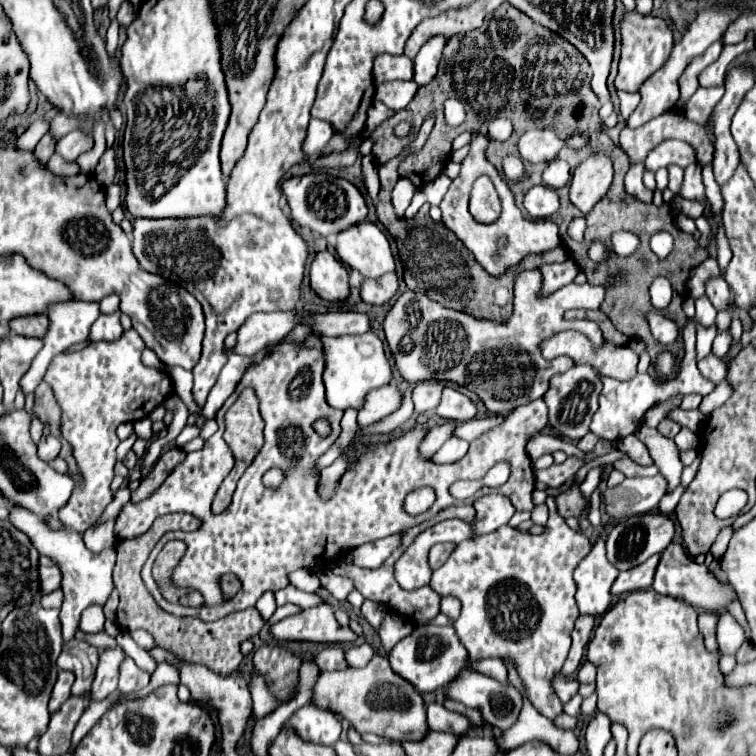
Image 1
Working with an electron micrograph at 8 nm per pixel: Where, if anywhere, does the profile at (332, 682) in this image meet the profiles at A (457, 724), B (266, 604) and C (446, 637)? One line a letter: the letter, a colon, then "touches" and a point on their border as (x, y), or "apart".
A: touches (426, 715)
B: apart
C: touches (400, 676)

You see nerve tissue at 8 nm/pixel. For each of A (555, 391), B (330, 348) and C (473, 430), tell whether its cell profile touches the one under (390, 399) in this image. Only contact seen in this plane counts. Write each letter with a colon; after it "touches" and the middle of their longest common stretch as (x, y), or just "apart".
A: apart
B: touches (372, 390)
C: apart

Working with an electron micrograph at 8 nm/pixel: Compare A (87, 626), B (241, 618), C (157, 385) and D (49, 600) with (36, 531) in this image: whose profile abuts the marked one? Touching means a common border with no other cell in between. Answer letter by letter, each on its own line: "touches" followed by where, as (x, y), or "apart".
A: touches (86, 610)
B: touches (113, 568)
C: touches (74, 530)
D: touches (62, 599)

